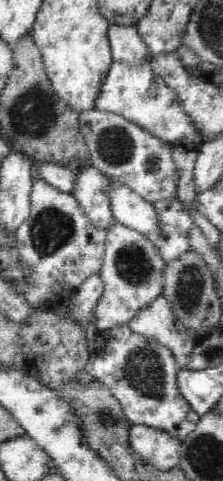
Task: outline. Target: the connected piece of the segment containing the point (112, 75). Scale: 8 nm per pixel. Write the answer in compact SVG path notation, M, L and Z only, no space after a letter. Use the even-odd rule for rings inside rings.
M114 61L106 73L107 77L95 101L97 110L121 115L165 142L179 143L181 139L187 139L190 146L195 144L195 148L205 143L201 134L193 128L189 116L183 112L175 91L168 87L161 76L156 76L150 62L127 64Z

